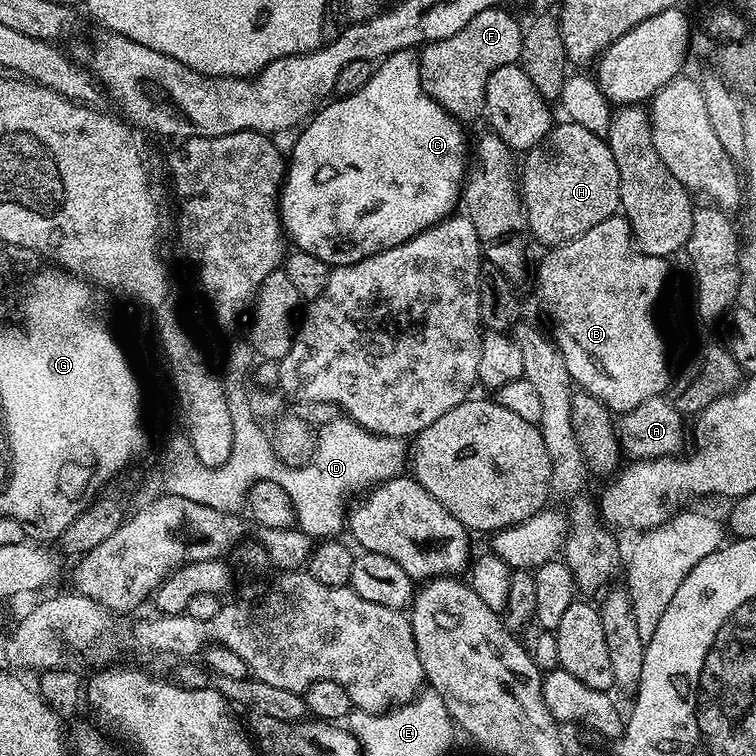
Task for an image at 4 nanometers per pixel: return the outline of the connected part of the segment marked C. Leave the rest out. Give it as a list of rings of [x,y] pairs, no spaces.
[[[415,51],[396,52],[392,56],[384,57],[375,65],[370,82],[366,82],[366,86],[362,86],[362,90],[325,103],[299,129],[299,132],[301,131],[300,137],[297,138],[296,145],[292,148],[292,156],[290,152],[290,159],[286,164],[286,179],[280,194],[280,219],[285,233],[289,237],[294,236],[295,247],[299,251],[314,254],[330,266],[339,266],[362,262],[374,254],[390,250],[410,238],[422,234],[427,228],[436,227],[440,221],[447,220],[457,211],[456,199],[459,201],[462,196],[462,185],[466,175],[464,128],[465,125],[461,121],[451,116],[434,98],[430,98],[430,94],[426,94],[426,90],[420,81],[420,61]]]

